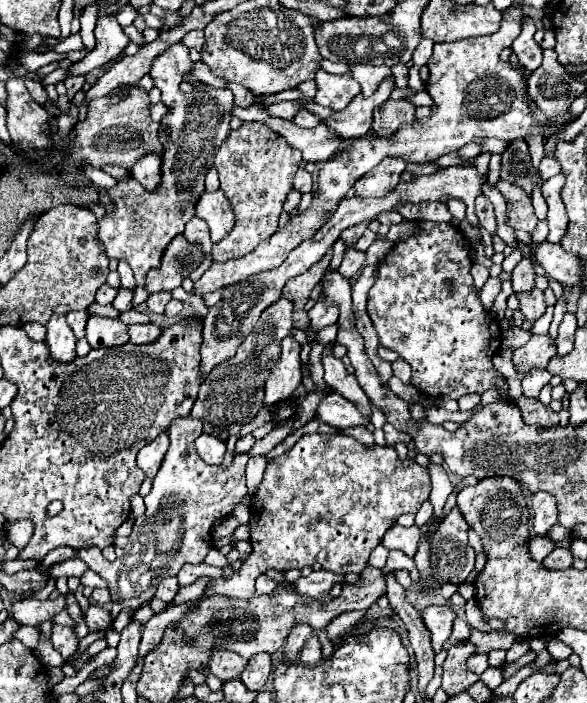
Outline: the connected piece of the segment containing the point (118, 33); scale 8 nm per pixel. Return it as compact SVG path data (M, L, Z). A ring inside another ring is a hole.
M116 14L100 16L100 42L92 52L88 52L82 60L78 60L69 68L69 77L86 75L88 72L100 68L114 56L118 56L130 42L124 34L122 26L116 22Z

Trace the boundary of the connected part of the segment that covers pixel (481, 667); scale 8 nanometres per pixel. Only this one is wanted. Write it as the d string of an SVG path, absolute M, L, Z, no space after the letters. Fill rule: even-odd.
M474 654L468 658L468 670L482 674L488 668L488 654Z

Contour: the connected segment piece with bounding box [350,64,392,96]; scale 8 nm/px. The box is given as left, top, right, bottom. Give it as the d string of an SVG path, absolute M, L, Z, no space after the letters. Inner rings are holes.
M352 64L350 66L350 76L354 80L358 80L358 84L362 86L362 94L370 96L378 84L382 82L382 78L390 76L390 68L388 66L372 66L372 64Z

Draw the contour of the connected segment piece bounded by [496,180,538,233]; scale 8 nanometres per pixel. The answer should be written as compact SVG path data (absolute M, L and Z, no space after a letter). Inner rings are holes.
M500 180L496 184L496 188L504 194L506 198L506 204L508 204L508 220L509 226L514 230L526 230L532 233L536 228L538 218L534 214L534 208L532 208L532 200L530 196L524 192L524 188L520 186L514 186L510 182L504 182Z

